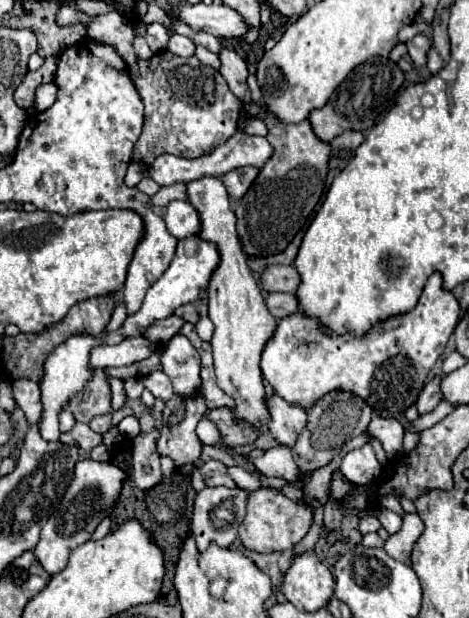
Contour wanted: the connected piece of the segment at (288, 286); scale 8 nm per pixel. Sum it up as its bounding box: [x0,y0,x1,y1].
[261,264,299,292]

